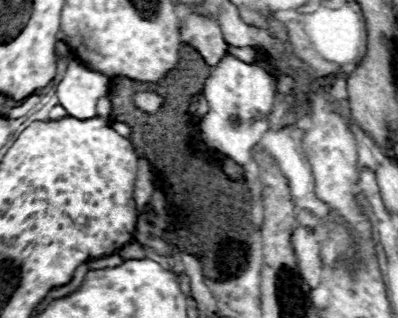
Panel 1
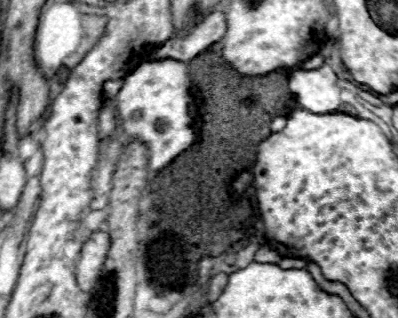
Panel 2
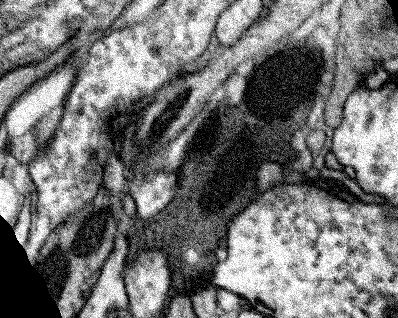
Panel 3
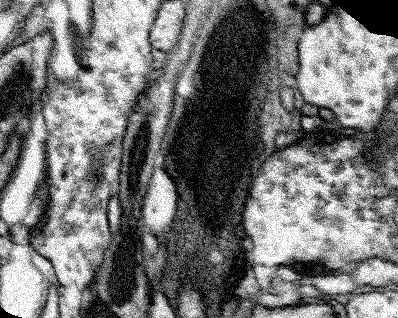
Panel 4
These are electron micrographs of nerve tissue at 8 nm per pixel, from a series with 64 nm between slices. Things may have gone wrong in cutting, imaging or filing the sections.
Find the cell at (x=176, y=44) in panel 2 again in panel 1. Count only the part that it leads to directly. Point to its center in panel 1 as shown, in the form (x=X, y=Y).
(x=202, y=33)

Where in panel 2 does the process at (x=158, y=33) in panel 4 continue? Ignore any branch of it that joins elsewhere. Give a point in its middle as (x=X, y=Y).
(x=94, y=250)

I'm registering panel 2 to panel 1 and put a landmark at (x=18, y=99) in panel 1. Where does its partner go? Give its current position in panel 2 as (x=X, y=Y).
(x=382, y=96)

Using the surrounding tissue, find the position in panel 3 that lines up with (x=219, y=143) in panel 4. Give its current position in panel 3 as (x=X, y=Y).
(x=232, y=154)

